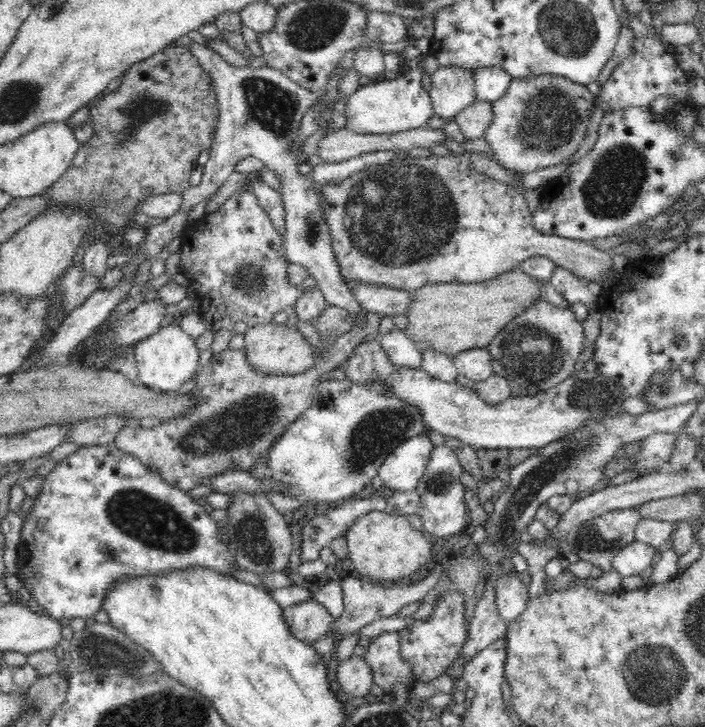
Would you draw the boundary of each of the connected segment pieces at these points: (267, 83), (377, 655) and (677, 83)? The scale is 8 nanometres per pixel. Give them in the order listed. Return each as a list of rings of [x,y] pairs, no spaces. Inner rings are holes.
[[[195,40],[184,47],[198,58],[200,66],[215,82],[219,121],[212,146],[209,148],[209,157],[203,164],[203,179],[200,184],[190,185],[180,193],[179,210],[188,211],[214,194],[226,182],[226,178],[232,174],[241,159],[257,158],[259,166],[272,170],[279,180],[276,190],[282,197],[285,211],[286,258],[294,265],[301,264],[307,268],[329,305],[348,311],[354,325],[364,326],[367,322],[366,312],[350,292],[335,257],[321,187],[315,184],[309,174],[299,171],[300,164],[304,162],[301,157],[303,143],[296,143],[299,140],[302,116],[318,96],[287,78],[281,71],[267,66],[256,69],[247,66],[234,68],[222,60],[218,53]]]
[[[400,631],[374,636],[363,657],[366,665],[370,665],[373,682],[388,695],[395,695],[397,685],[411,689],[415,682],[415,668],[401,653]]]
[[[651,32],[643,39],[635,40],[632,56],[626,58],[614,70],[612,78],[601,86],[601,91],[596,99],[601,100],[602,108],[606,111],[626,108],[628,104],[649,106],[656,96],[674,96],[677,105],[688,104],[686,82],[688,82],[689,76],[686,76],[682,68],[679,68],[672,50],[673,46],[664,47],[662,41],[658,41]]]

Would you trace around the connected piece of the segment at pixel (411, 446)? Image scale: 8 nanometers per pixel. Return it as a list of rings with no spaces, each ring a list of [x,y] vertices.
[[[429,432],[410,438],[384,459],[377,480],[394,492],[416,490],[426,474],[433,449]]]

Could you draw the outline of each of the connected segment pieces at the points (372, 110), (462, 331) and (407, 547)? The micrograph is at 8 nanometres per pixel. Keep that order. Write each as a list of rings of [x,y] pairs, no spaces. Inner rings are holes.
[[[412,67],[405,76],[361,85],[346,97],[344,129],[360,134],[384,134],[424,127],[426,120],[434,115],[428,91],[422,88],[424,72]]]
[[[520,267],[482,282],[426,282],[424,286],[420,286],[418,290],[410,293],[410,306],[404,312],[404,317],[408,319],[408,326],[403,331],[406,333],[406,337],[416,345],[420,353],[423,353],[426,349],[434,349],[434,351],[455,357],[459,352],[488,346],[488,342],[514,316],[518,316],[524,308],[528,308],[534,300],[540,298],[540,286],[542,286],[542,281],[526,274]]]
[[[370,510],[368,514],[360,514],[360,516],[344,530],[342,536],[344,536],[347,542],[347,558],[352,561],[357,573],[361,574],[363,579],[371,579],[375,582],[380,580],[389,585],[395,580],[416,574],[420,568],[424,568],[424,566],[428,564],[428,560],[432,558],[433,545],[424,538],[422,531],[418,531],[410,525],[406,517],[407,515],[388,514],[380,510]]]

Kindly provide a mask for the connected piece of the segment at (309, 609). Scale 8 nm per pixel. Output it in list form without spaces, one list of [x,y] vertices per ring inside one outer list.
[[[312,599],[282,608],[282,617],[292,635],[305,642],[317,641],[335,621],[322,604]]]

